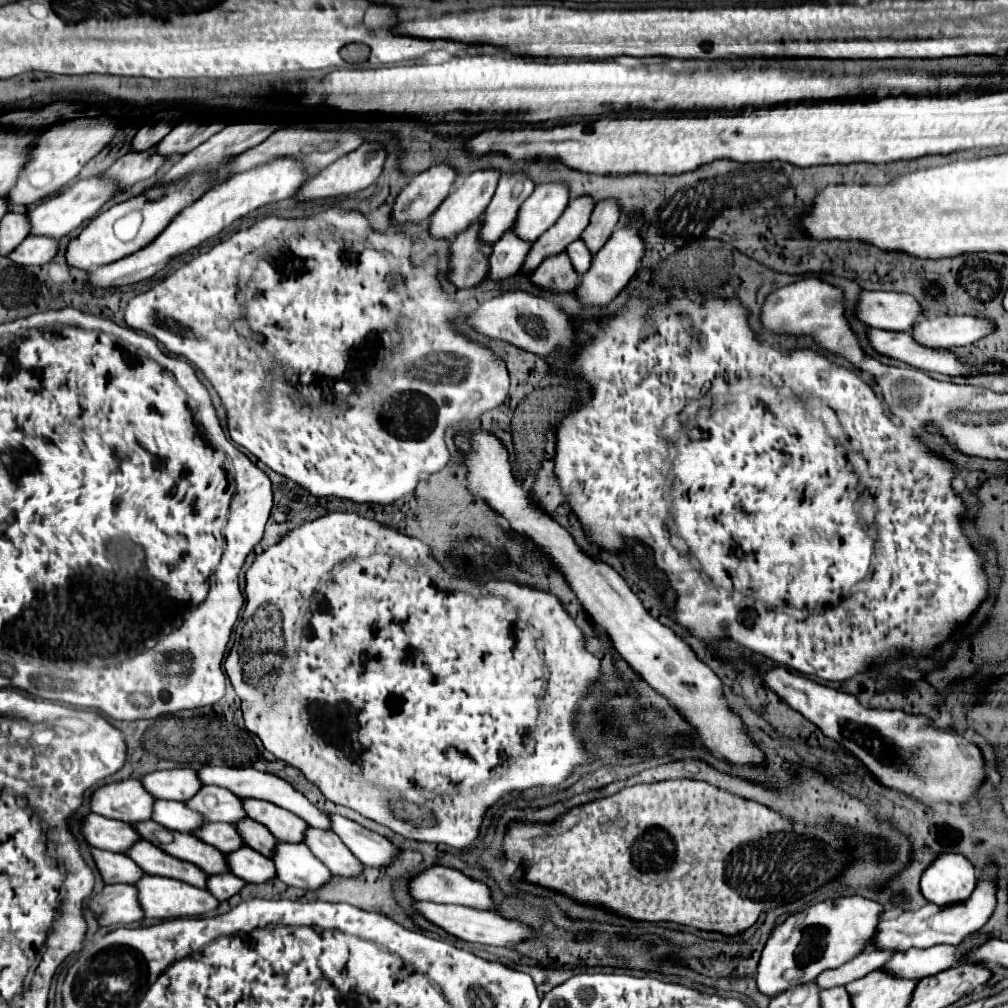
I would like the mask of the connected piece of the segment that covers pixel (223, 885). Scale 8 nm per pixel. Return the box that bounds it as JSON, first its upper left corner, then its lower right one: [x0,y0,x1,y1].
[207,873,245,901]

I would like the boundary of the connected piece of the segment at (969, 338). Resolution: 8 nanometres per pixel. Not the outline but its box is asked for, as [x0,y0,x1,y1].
[911,315,995,349]

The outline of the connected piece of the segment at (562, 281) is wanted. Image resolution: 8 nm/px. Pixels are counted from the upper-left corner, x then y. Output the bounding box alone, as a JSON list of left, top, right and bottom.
[531,251,579,291]

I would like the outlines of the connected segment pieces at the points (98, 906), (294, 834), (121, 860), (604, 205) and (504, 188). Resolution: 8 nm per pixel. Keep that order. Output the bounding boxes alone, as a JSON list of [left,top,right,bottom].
[[89,885,141,925],[243,799,309,843],[93,849,145,883],[581,199,621,253],[481,173,535,243]]

